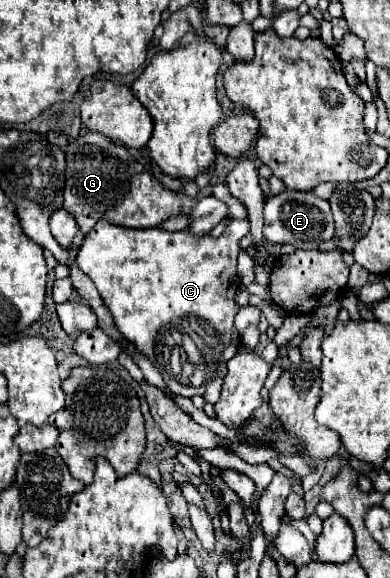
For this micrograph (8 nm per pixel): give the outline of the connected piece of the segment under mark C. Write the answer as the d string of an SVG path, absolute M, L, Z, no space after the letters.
M243 219L243 221L229 221L225 225L225 231L219 239L213 239L213 237L201 237L201 239L181 239L181 231L163 231L159 227L151 227L151 229L123 229L119 225L113 225L113 223L107 223L107 221L99 221L93 231L85 237L79 253L77 253L77 265L79 269L95 283L103 303L107 305L113 321L115 321L115 327L117 331L129 341L133 343L143 355L147 355L151 359L151 363L159 369L159 373L163 375L163 381L165 385L175 393L175 395L181 395L181 397L193 397L193 395L201 395L205 401L209 403L215 403L219 401L219 393L221 393L221 385L223 385L223 379L227 375L227 361L239 351L239 339L237 335L233 333L235 327L233 327L233 319L239 311L237 303L235 303L235 293L237 293L237 287L239 287L239 281L237 281L237 255L239 255L239 239L245 237L249 233L249 223Z

